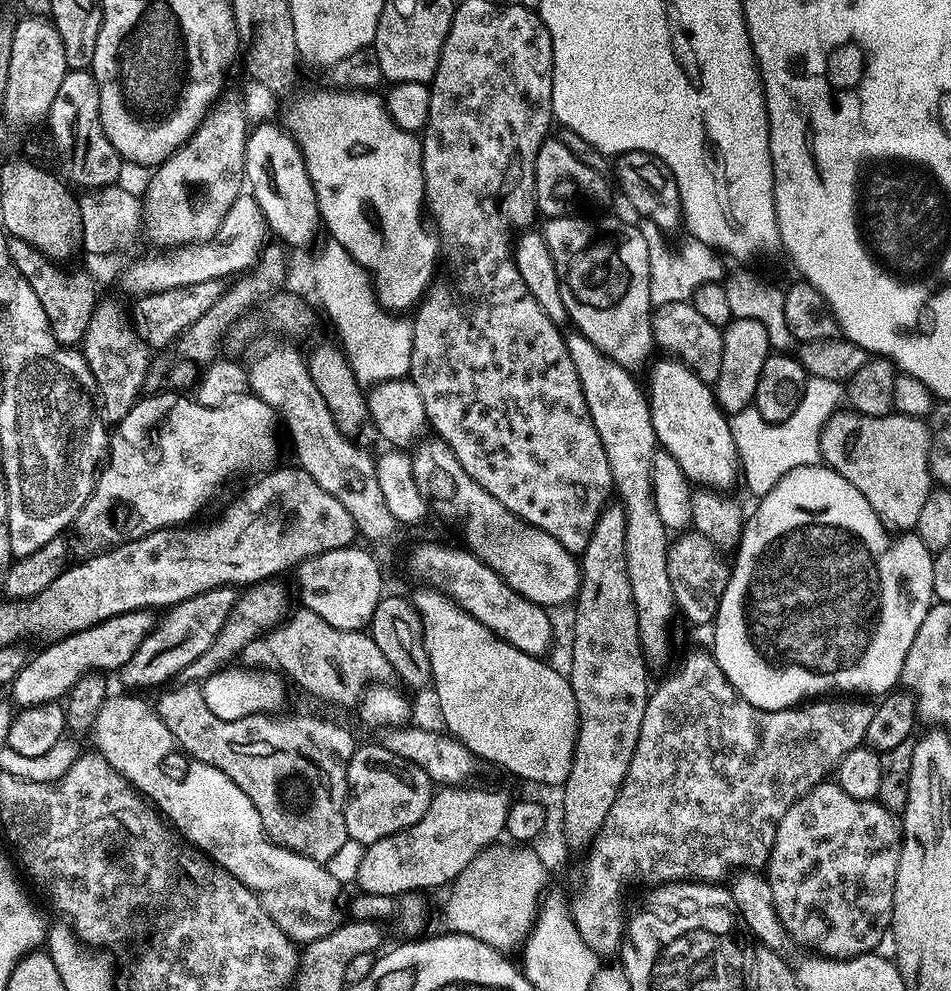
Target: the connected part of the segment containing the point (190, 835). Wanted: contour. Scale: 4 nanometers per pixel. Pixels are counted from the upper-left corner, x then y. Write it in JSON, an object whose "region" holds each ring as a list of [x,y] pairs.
{"region":[[[137,695],[116,696],[108,698],[101,706],[98,714],[94,737],[96,736],[95,751],[104,755],[116,770],[118,770],[128,783],[164,817],[165,821],[193,849],[201,848],[216,864],[221,864],[227,875],[238,878],[248,889],[260,899],[260,905],[274,918],[274,922],[297,945],[309,944],[311,940],[322,938],[336,929],[338,917],[336,917],[336,899],[342,892],[342,886],[336,880],[335,874],[328,871],[325,865],[314,862],[302,854],[292,852],[275,844],[268,837],[262,826],[262,818],[242,794],[238,786],[222,770],[202,762],[198,758],[188,755],[177,744],[174,734],[166,730],[166,722],[156,713],[155,707],[144,700],[138,700]]]}

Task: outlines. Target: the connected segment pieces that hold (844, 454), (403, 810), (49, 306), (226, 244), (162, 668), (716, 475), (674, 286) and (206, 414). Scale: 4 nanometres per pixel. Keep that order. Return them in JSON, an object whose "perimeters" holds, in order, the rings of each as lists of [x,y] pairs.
{"perimeters":[[[[838,410],[825,425],[820,438],[823,463],[842,474],[842,478],[870,502],[884,527],[896,534],[908,534],[915,529],[918,513],[934,490],[929,461],[931,450],[929,425],[918,416],[867,416]]],[[[361,743],[348,763],[348,796],[344,799],[348,839],[367,846],[414,826],[426,814],[433,795],[434,782],[422,766],[390,754],[381,744]]],[[[25,245],[22,251],[24,277],[42,302],[42,310],[50,322],[54,338],[58,338],[58,342],[65,346],[79,345],[86,334],[86,326],[90,326],[90,318],[98,307],[95,278],[80,268],[71,272],[68,266],[50,259],[46,254],[28,245]]],[[[251,194],[234,198],[222,226],[201,244],[182,244],[165,249],[162,254],[134,261],[120,276],[120,288],[128,296],[141,298],[162,293],[178,286],[194,286],[198,282],[236,278],[245,273],[259,258],[269,235],[268,223],[264,220],[258,202]]],[[[226,586],[218,587],[214,590],[204,591],[194,598],[186,599],[181,603],[172,605],[163,613],[164,616],[155,621],[154,627],[149,632],[148,637],[142,642],[142,646],[138,646],[138,650],[134,650],[134,658],[130,658],[130,662],[126,662],[126,666],[122,669],[125,684],[130,687],[127,689],[138,690],[134,688],[152,688],[155,684],[164,684],[171,676],[177,677],[182,669],[190,664],[194,658],[204,654],[210,648],[211,642],[221,632],[222,626],[229,615],[232,613],[238,601],[238,592],[235,587]]],[[[663,358],[651,365],[652,373],[646,380],[646,395],[650,406],[650,418],[654,422],[654,434],[657,445],[678,462],[684,471],[684,477],[696,486],[705,486],[717,490],[728,490],[738,480],[741,471],[739,454],[736,453],[734,439],[728,426],[729,417],[720,409],[713,385],[702,382],[695,370],[675,358]]],[[[644,220],[642,231],[650,246],[650,298],[653,305],[682,304],[691,301],[692,296],[700,288],[725,279],[723,264],[725,261],[721,259],[715,248],[706,246],[700,240],[692,240],[681,250],[680,256],[675,256],[664,242],[665,233],[661,232],[658,226],[654,226],[654,222]]],[[[163,390],[156,395],[145,395],[136,401],[136,405],[130,410],[130,414],[126,414],[126,418],[122,418],[111,433],[106,463],[99,469],[96,485],[93,486],[90,498],[86,502],[86,506],[82,506],[74,525],[77,542],[85,548],[85,553],[97,554],[106,552],[109,548],[116,548],[120,544],[126,544],[131,540],[141,540],[143,536],[149,536],[152,532],[172,530],[175,529],[175,524],[186,523],[211,498],[216,487],[227,476],[232,475],[239,468],[248,467],[250,464],[264,464],[275,454],[276,424],[278,428],[277,413],[262,398],[253,395],[251,391],[234,394],[230,398],[226,398],[226,402],[222,402],[222,406],[202,406],[195,403],[191,395],[179,396],[178,393],[170,392],[170,390]]]]}

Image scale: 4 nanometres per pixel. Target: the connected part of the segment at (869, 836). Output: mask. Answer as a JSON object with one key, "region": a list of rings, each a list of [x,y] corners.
{"region":[[[835,782],[816,784],[803,798],[794,804],[780,819],[776,828],[776,838],[772,847],[771,858],[766,865],[766,879],[772,891],[772,901],[776,907],[778,918],[785,930],[797,945],[809,944],[813,953],[830,956],[834,960],[849,960],[852,956],[862,956],[866,952],[879,949],[880,939],[885,939],[892,923],[892,907],[894,906],[894,886],[898,878],[898,862],[904,841],[904,826],[897,813],[886,810],[879,800],[859,800],[850,798],[846,790],[842,790]]]}

